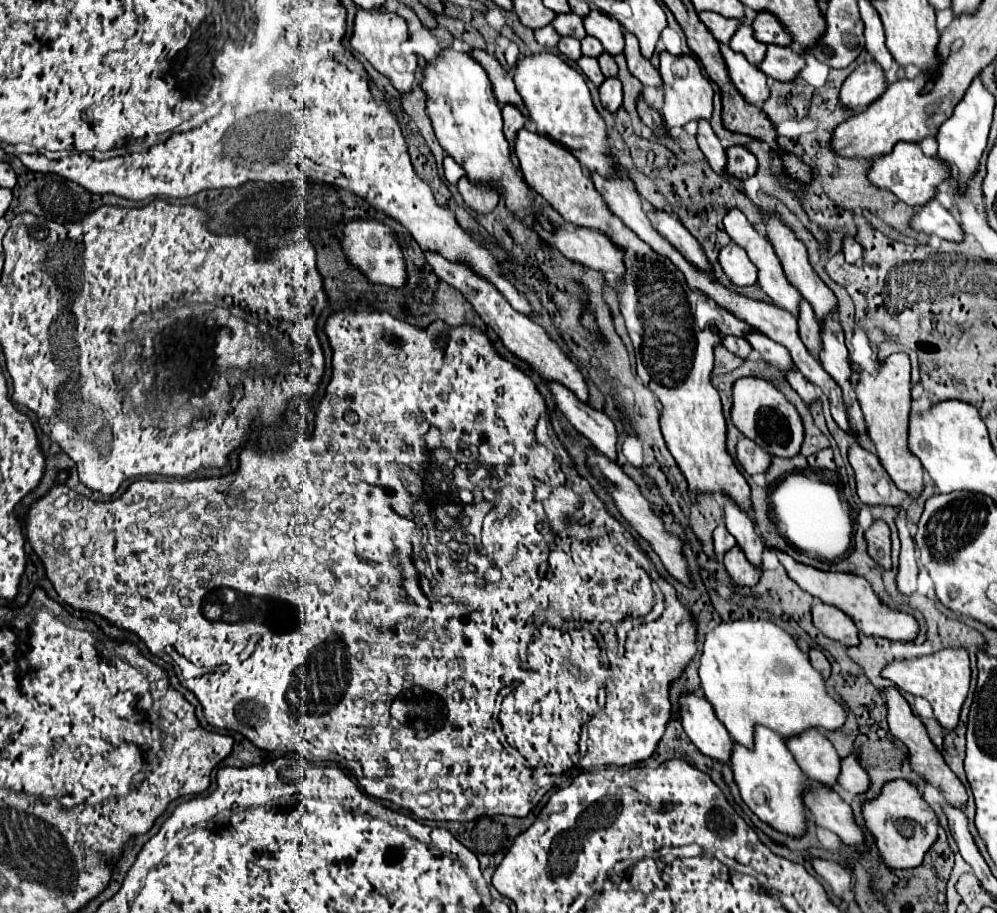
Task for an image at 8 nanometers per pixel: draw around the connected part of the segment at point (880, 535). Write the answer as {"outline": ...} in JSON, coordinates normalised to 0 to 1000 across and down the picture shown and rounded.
{"outline":[[[878,568],[876,575],[868,582],[872,608],[886,619],[886,623],[894,623],[894,593],[892,593],[892,577],[888,571]]]}

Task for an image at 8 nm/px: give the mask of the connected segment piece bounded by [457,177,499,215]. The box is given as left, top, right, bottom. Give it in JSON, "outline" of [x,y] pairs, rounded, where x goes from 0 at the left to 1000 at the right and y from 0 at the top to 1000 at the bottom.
{"outline":[[[462,194],[458,200],[458,207],[464,216],[464,220],[480,235],[488,235],[492,233],[498,222],[501,222],[501,214],[494,207],[486,207],[486,205],[478,205],[474,203],[468,194]]]}

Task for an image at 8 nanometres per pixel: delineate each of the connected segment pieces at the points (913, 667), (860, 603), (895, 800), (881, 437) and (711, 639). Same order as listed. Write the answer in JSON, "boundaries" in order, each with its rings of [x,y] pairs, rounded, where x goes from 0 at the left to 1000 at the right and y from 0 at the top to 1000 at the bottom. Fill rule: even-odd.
{"boundaries":[[[[944,711],[934,717],[910,722],[910,724],[896,724],[886,733],[886,742],[894,744],[902,755],[928,763],[938,781],[938,788],[948,798],[958,798],[962,792],[962,781],[966,774],[966,768],[972,759],[974,748],[974,733],[972,733],[972,717],[968,711]]],[[[771,601],[775,604],[783,619],[787,621],[789,630],[805,645],[809,647],[811,652],[823,656],[825,660],[829,663],[836,663],[836,665],[842,665],[846,671],[850,671],[856,682],[860,685],[860,689],[866,693],[866,696],[878,696],[878,698],[888,698],[888,700],[894,700],[894,702],[916,702],[918,696],[920,696],[920,680],[914,676],[914,674],[908,674],[908,671],[902,671],[902,669],[896,669],[892,665],[888,665],[882,654],[876,650],[874,641],[862,632],[862,630],[856,630],[856,628],[838,628],[838,625],[823,625],[823,623],[817,623],[813,619],[801,619],[795,610],[791,610],[787,604],[781,604],[781,601]]],[[[890,855],[878,875],[866,877],[864,888],[868,897],[868,908],[876,915],[882,939],[886,947],[892,952],[912,952],[924,947],[926,936],[940,919],[942,897],[938,888],[928,880],[928,875],[922,871],[920,862],[912,855]]],[[[910,387],[892,389],[886,395],[886,400],[884,400],[880,411],[872,411],[872,409],[862,404],[862,415],[860,415],[858,433],[860,433],[860,439],[862,439],[864,450],[868,455],[872,479],[874,479],[874,483],[880,490],[880,501],[884,503],[886,512],[890,514],[892,522],[896,525],[896,529],[904,538],[908,538],[916,547],[920,547],[924,536],[926,536],[926,527],[924,527],[926,512],[924,512],[922,503],[918,503],[918,498],[914,498],[914,494],[910,492],[912,448],[914,448],[912,409],[914,409],[914,400],[912,400]]],[[[739,678],[721,682],[707,696],[701,720],[701,744],[709,768],[733,807],[753,818],[755,794],[763,792],[783,807],[799,805],[811,796],[840,798],[848,792],[848,777],[827,757],[825,742],[813,731],[795,698],[773,680]]]]}

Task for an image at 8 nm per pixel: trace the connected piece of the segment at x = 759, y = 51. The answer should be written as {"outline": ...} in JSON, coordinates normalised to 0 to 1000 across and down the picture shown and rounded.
{"outline":[[[743,27],[743,30],[737,34],[735,43],[731,45],[731,51],[733,51],[735,56],[745,58],[745,60],[751,65],[751,69],[755,69],[755,71],[761,71],[761,69],[765,67],[767,56],[769,56],[769,49],[767,49],[767,47],[761,47],[761,45],[757,43],[755,32],[749,30],[749,27]]]}

